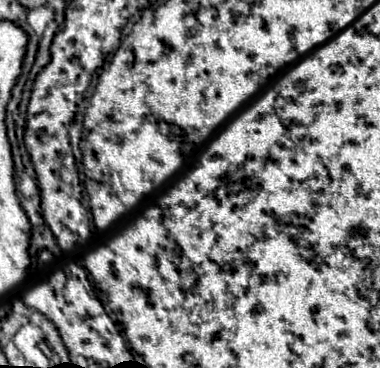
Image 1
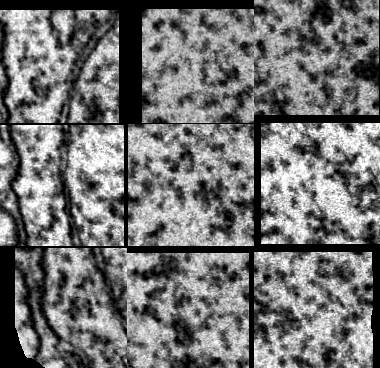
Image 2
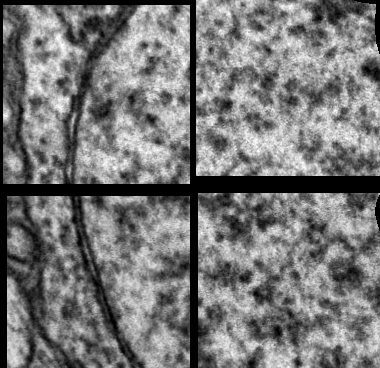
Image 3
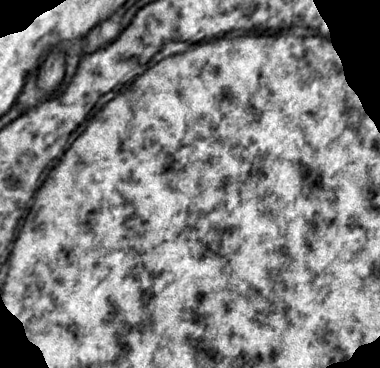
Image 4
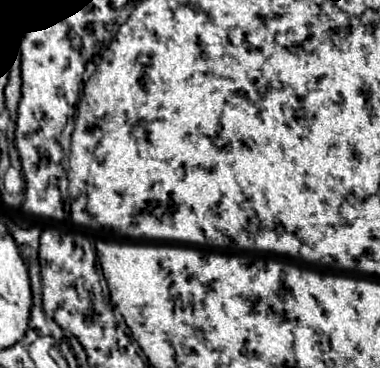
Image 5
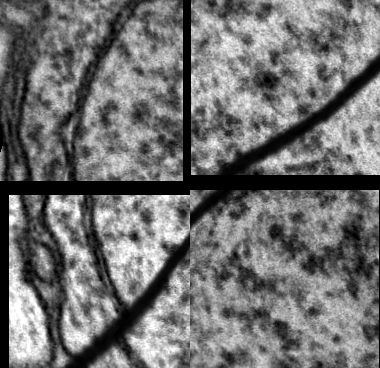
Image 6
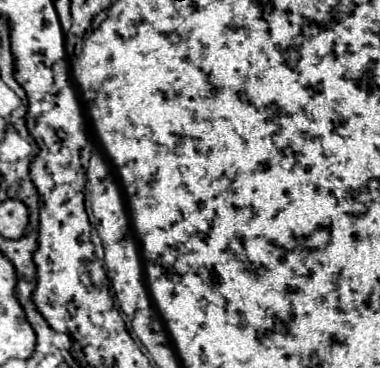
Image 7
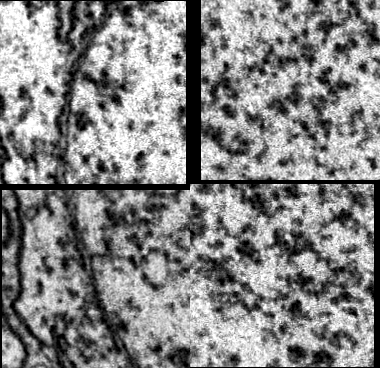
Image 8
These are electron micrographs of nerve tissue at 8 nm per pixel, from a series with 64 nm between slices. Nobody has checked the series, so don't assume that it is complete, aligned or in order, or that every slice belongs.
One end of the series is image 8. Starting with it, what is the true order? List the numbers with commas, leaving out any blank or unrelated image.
8, 7, 2, 3, 5, 4, 6, 1

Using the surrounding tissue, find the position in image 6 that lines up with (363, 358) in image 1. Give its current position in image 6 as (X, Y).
(360, 364)

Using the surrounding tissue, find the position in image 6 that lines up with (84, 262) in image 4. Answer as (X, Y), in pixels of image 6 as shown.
(189, 312)

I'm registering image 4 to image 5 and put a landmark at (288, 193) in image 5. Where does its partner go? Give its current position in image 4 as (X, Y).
(257, 261)

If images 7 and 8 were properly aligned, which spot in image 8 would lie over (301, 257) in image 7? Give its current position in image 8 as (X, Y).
(304, 252)

